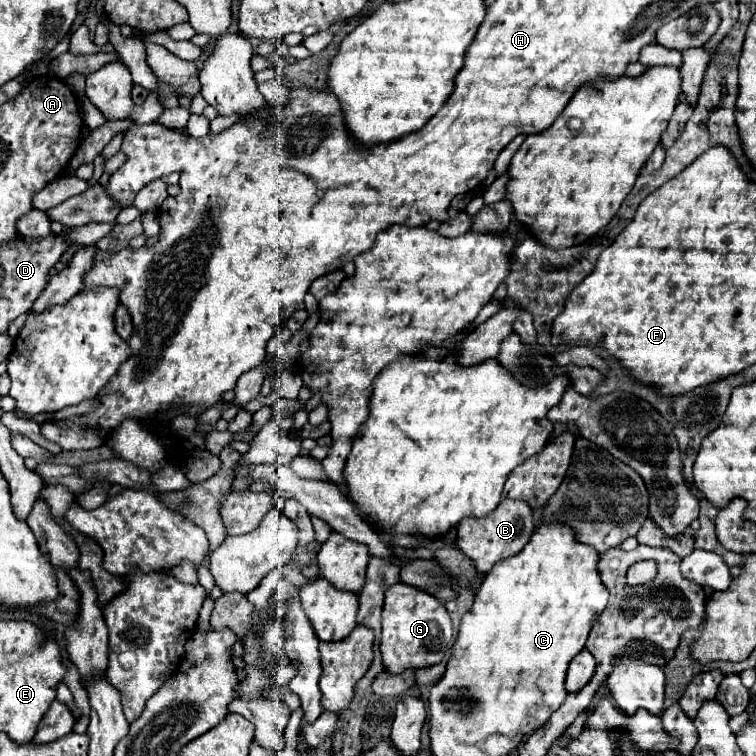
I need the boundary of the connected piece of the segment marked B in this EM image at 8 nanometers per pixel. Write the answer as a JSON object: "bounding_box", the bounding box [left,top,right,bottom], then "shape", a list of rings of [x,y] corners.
{"bounding_box":[457,497,535,573],"shape":[[[505,497],[495,511],[483,517],[465,517],[457,525],[457,541],[459,549],[463,549],[467,557],[475,559],[475,567],[479,567],[479,573],[487,573],[497,561],[517,555],[519,549],[523,549],[525,543],[529,541],[533,529],[535,529],[533,509],[527,503],[523,503],[523,499]]]}

